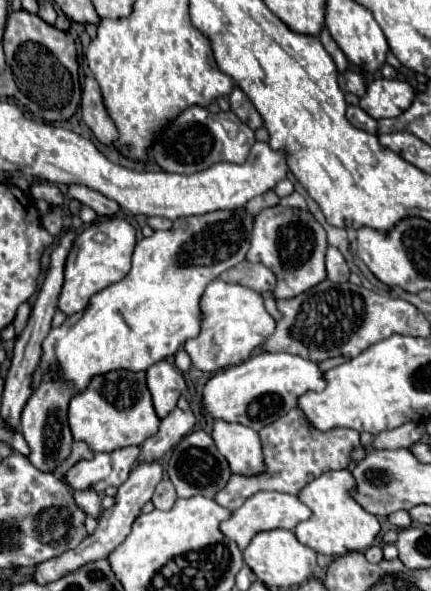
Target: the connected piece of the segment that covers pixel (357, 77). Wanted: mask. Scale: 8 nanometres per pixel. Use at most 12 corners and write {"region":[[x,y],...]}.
{"region":[[346,69],[338,85],[344,93],[362,97],[366,79],[360,71]]}

